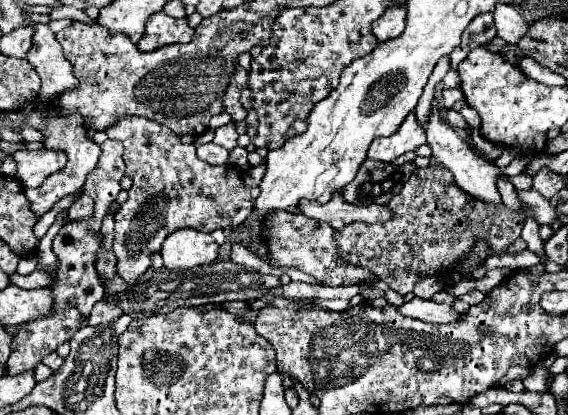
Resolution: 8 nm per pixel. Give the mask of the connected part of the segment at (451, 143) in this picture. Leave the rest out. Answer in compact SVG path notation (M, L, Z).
M433 100L431 120L429 120L429 124L425 126L427 144L431 146L435 160L437 160L441 166L445 166L445 168L453 174L455 184L457 184L465 194L469 194L469 196L475 198L475 200L483 200L483 204L501 204L501 194L499 194L499 190L497 190L497 178L501 176L501 170L499 170L493 162L485 160L481 154L477 154L477 152L471 148L471 144L469 144L463 136L459 136L449 124L445 124L443 118L439 116L439 110L437 110L435 104L437 104L437 102Z

